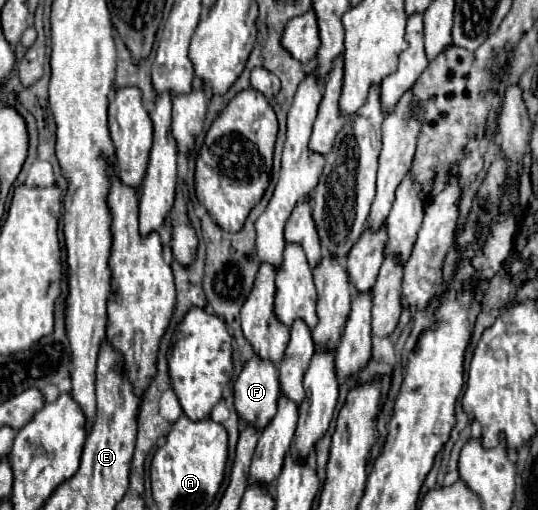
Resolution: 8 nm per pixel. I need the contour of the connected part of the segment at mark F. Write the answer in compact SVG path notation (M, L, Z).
M253 354L235 382L235 408L241 420L263 430L275 416L279 394L277 366Z

